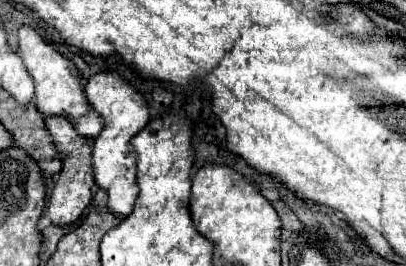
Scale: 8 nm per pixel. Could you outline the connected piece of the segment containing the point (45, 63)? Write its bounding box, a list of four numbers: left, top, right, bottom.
[19,26,101,138]

